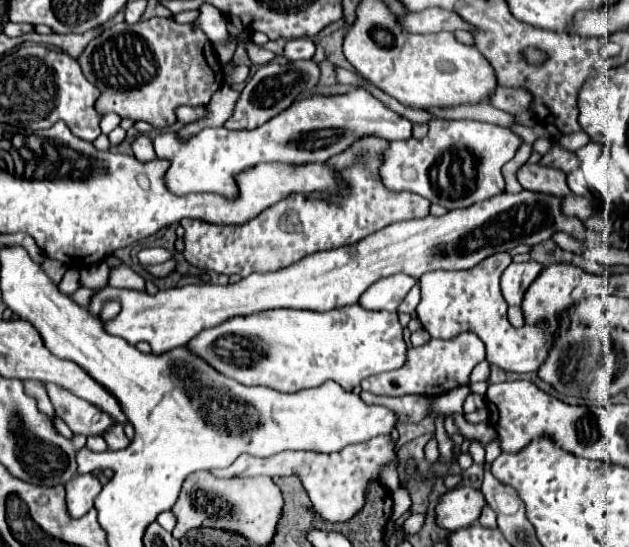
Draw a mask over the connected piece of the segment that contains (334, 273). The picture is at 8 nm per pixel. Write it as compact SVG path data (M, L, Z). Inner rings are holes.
M520 191L516 195L500 193L486 203L448 211L444 217L428 215L424 219L392 223L354 245L316 251L314 255L306 255L288 267L272 273L252 273L240 283L226 287L200 283L162 289L156 295L148 295L136 289L116 289L106 285L92 295L88 311L102 321L104 331L110 335L122 337L130 345L148 341L154 355L164 355L176 347L182 347L202 329L220 325L236 315L252 315L274 307L328 311L332 307L356 303L360 295L382 277L406 273L420 279L424 273L436 269L470 269L498 251L546 241L554 231L564 231L588 243L596 241L598 233L590 233L576 217L564 217L560 213L560 203L562 197L532 191ZM108 301L118 301L122 309L114 319L104 321L100 311Z

